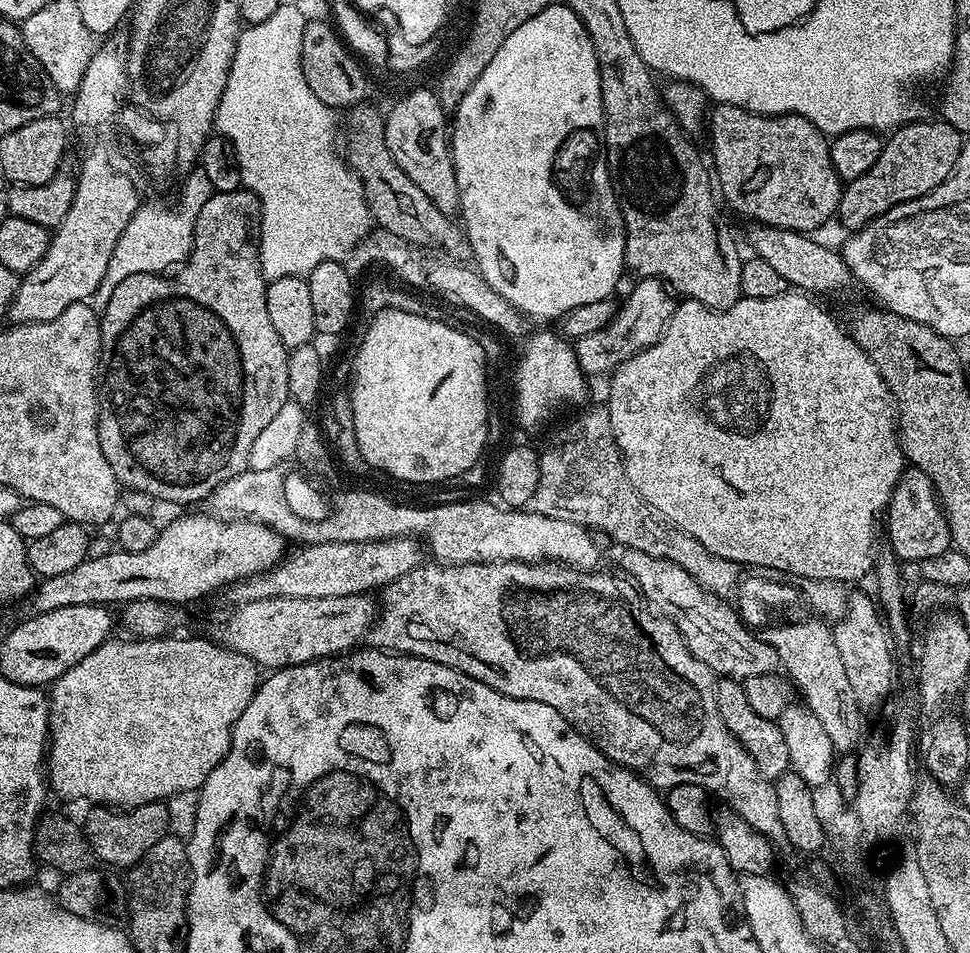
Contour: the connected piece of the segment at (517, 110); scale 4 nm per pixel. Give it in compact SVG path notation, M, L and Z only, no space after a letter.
M562 2L549 3L534 18L522 22L506 42L502 42L502 47L494 58L490 58L490 66L482 70L482 74L470 90L466 90L466 98L456 107L454 119L450 124L450 151L452 153L452 165L456 171L456 181L460 191L459 215L464 215L462 228L472 247L472 257L475 267L480 276L486 278L486 282L510 306L514 306L520 311L520 315L525 318L533 316L536 320L559 321L568 311L574 310L576 306L583 306L588 302L597 302L598 299L611 297L617 291L618 285L612 281L612 243L608 241L607 227L593 227L584 220L584 216L576 216L560 196L556 196L556 188L548 184L548 160L552 160L552 148L560 144L560 136L568 132L568 128L576 128L576 124L596 124L596 120L604 120L604 107L602 106L602 86L600 85L600 75L598 74L598 58L594 54L594 42L590 42L590 34L586 34L586 26Z

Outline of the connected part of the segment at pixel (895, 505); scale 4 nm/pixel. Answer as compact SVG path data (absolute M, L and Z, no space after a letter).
M905 467L899 482L894 486L894 494L890 494L886 509L886 528L887 524L887 547L901 562L909 560L912 566L919 566L926 558L938 558L938 554L952 548L948 518L936 497L936 488L930 478L926 478L926 474L917 468Z

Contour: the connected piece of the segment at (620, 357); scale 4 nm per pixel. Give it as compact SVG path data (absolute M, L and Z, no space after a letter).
M653 276L640 278L628 292L628 297L617 307L616 316L597 333L577 339L574 347L580 368L589 377L604 376L615 372L619 364L625 364L634 354L654 346L670 322L678 303L677 297L665 280Z

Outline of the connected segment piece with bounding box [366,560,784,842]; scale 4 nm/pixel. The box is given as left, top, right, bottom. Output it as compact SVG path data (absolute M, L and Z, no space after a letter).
M501 560L501 561L500 561L500 563L498 563L498 564L461 564L461 565L458 565L458 564L441 564L441 563L439 563L439 562L431 562L431 563L432 563L432 564L428 564L428 562L424 562L424 563L421 563L421 565L420 565L420 567L419 567L419 568L415 568L415 569L414 569L414 570L410 570L410 574L409 574L409 575L408 575L408 576L403 576L403 577L402 577L402 578L398 578L398 579L397 579L397 580L395 580L395 581L394 581L394 582L390 582L390 583L389 583L389 584L388 584L388 585L387 585L387 586L385 586L385 587L384 587L384 588L383 588L383 590L382 590L382 596L384 596L384 604L383 604L383 600L382 600L382 607L381 607L381 608L380 608L380 609L379 609L379 612L378 612L378 619L377 619L377 621L376 621L376 623L375 623L375 624L373 624L373 626L372 626L372 631L371 631L371 632L369 632L369 633L368 633L368 635L367 635L367 637L366 637L366 640L367 640L367 643L368 643L368 644L369 644L369 645L371 645L371 647L374 647L374 648L379 648L379 649L381 649L381 650L383 650L383 651L385 651L385 652L394 652L394 653L397 653L397 654L403 654L403 655L405 655L405 656L420 656L420 657L421 657L421 658L423 658L423 659L424 659L424 660L429 660L429 661L430 661L430 662L438 662L438 663L439 663L439 664L441 664L441 665L442 665L442 666L450 666L450 667L451 667L451 668L453 668L453 669L454 669L454 670L458 670L458 671L459 671L459 672L461 672L461 673L462 673L462 674L466 674L466 675L467 675L467 676L469 676L469 677L470 677L470 678L474 678L474 679L475 679L475 680L477 680L477 681L478 681L478 682L482 682L482 683L483 683L483 684L485 684L485 685L486 685L486 686L490 686L490 687L491 687L491 688L493 688L493 689L494 689L494 690L498 690L498 691L499 691L499 692L501 692L501 693L502 693L502 694L506 694L506 695L507 695L507 696L509 696L509 697L510 697L510 698L518 698L518 699L519 699L519 700L533 700L533 701L534 701L534 702L546 702L546 706L554 706L554 710L558 710L558 714L562 714L562 718L566 718L566 722L570 722L570 723L571 723L571 724L572 724L572 725L574 725L574 727L575 727L575 728L577 728L577 730L579 730L579 731L580 731L580 733L582 733L582 735L584 735L584 737L586 737L586 738L587 738L587 740L589 740L589 741L590 741L590 742L591 742L591 744L592 744L592 745L593 745L593 746L595 746L595 747L596 747L596 749L597 749L597 750L599 750L599 751L600 751L600 753L602 753L602 755L604 755L604 756L605 756L605 757L606 757L606 759L607 759L607 760L613 760L613 761L614 761L614 763L615 763L615 764L621 764L621 766L622 766L622 767L624 767L624 768L629 768L629 769L630 769L630 771L632 771L632 772L634 772L634 773L636 773L636 775L637 775L637 776L639 776L639 777L641 777L641 778L643 778L643 779L645 779L645 780L647 780L647 781L648 781L648 783L649 783L649 784L651 784L651 785L652 785L652 787L653 787L653 788L655 788L655 789L657 789L657 790L667 790L667 789L670 789L670 788L673 788L673 787L674 787L674 786L682 786L682 785L683 785L683 784L693 784L693 785L694 785L694 786L702 786L702 787L703 787L703 788L704 788L704 789L706 789L706 791L707 791L707 792L708 792L708 793L710 793L710 794L711 794L711 795L712 795L712 796L713 796L713 797L715 797L715 799L716 799L716 796L717 796L717 798L718 798L718 799L720 799L720 801L719 801L719 803L720 803L720 804L721 804L721 805L723 805L723 807L725 807L725 808L733 808L733 810L735 810L735 811L736 811L736 812L737 812L737 813L738 813L738 815L739 815L739 816L741 816L741 817L742 817L742 818L746 818L746 822L750 822L750 826L754 826L754 830L758 830L758 831L759 831L759 832L760 832L760 833L761 833L761 834L762 834L762 835L764 835L764 837L766 837L766 838L767 838L767 840L770 840L770 841L773 841L773 842L780 842L780 841L783 841L783 840L784 840L784 827L783 827L783 826L782 826L782 818L781 818L781 817L780 817L780 815L779 815L779 814L778 814L778 794L777 794L777 793L776 793L776 790L775 790L775 787L774 787L774 784L773 784L773 781L771 781L771 780L767 780L767 779L766 779L766 777L764 777L764 775L763 775L763 774L762 774L762 770L758 770L758 762L754 762L754 758L750 758L750 754L749 754L749 753L748 753L748 751L746 751L746 749L745 749L745 748L744 748L744 747L743 747L743 746L741 746L741 745L740 745L740 744L739 744L739 742L738 742L738 741L737 741L737 740L736 740L736 739L735 739L735 738L734 738L734 734L730 734L730 730L726 730L726 726L725 726L725 725L724 725L724 723L723 723L723 722L722 722L722 714L718 714L718 698L717 698L717 697L716 697L716 681L717 681L717 679L718 679L718 677L717 677L717 675L716 675L716 673L714 673L714 672L712 672L712 671L711 671L711 670L710 670L710 666L706 666L706 662L698 662L698 658L694 658L694 654L693 654L693 653L692 653L692 652L691 652L691 650L689 650L689 648L688 648L688 644L687 644L687 642L686 642L686 641L684 641L684 634L683 634L683 632L681 632L681 631L680 631L680 629L679 629L679 628L677 628L677 627L676 627L676 625L675 625L675 624L673 624L673 623L672 623L672 621L671 621L671 620L669 620L669 619L668 619L668 617L667 617L667 616L665 616L665 615L663 615L663 614L657 614L657 613L656 613L656 612L655 612L655 611L653 611L653 609L652 609L652 608L651 608L651 607L650 607L650 605L649 605L649 603L648 603L648 601L647 601L647 600L645 600L645 599L644 599L644 597L643 597L643 596L641 596L641 594L640 594L640 589L639 589L639 588L637 588L637 587L636 587L636 585L635 585L635 584L633 584L633 583L632 583L632 581L631 581L631 580L629 580L629 579L627 579L627 578L625 578L625 577L624 577L624 576L623 576L623 575L620 575L620 574L615 574L615 575L616 575L616 576L611 576L611 574L610 574L610 573L608 573L608 572L600 572L600 571L601 571L601 570L581 570L581 569L578 569L578 568L570 568L570 567L568 567L568 565L567 565L567 564L561 564L561 563L559 563L559 562L541 562L541 563L538 563L538 564L523 564L523 563L522 563L522 561L521 561L521 560Z

